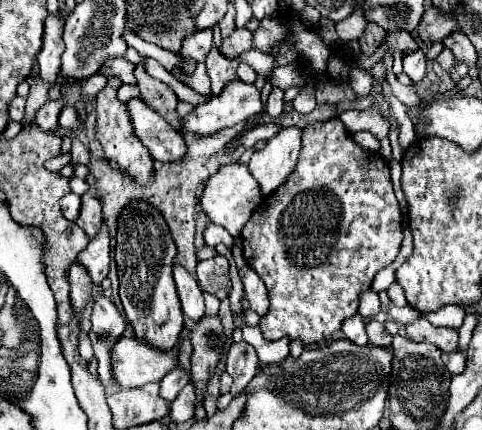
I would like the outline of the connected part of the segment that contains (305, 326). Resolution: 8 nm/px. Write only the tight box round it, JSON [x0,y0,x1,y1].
[242,117,402,345]

